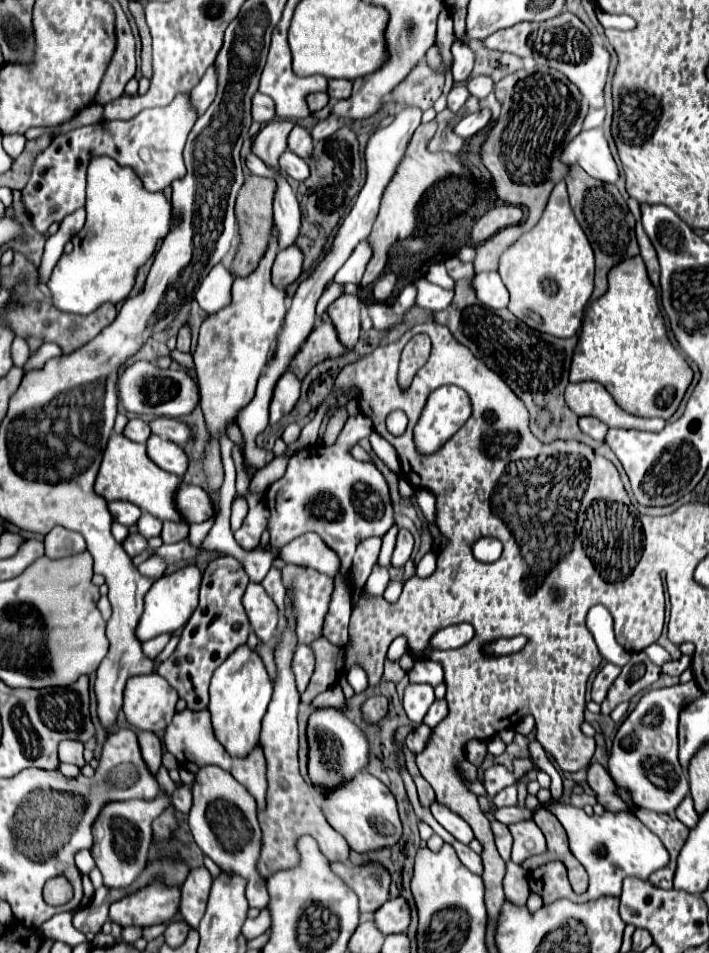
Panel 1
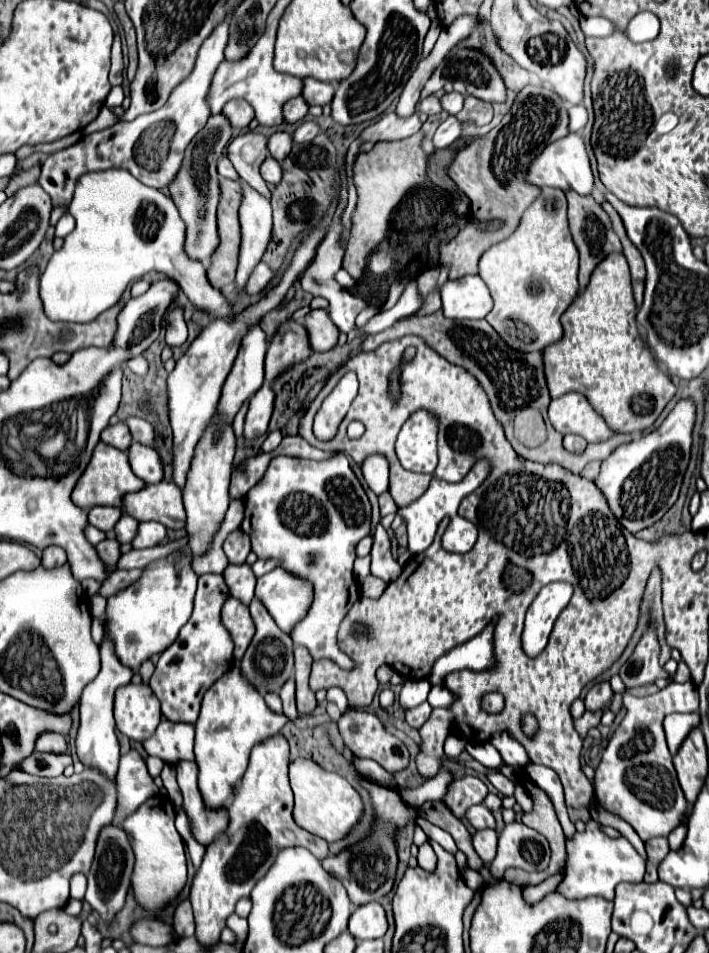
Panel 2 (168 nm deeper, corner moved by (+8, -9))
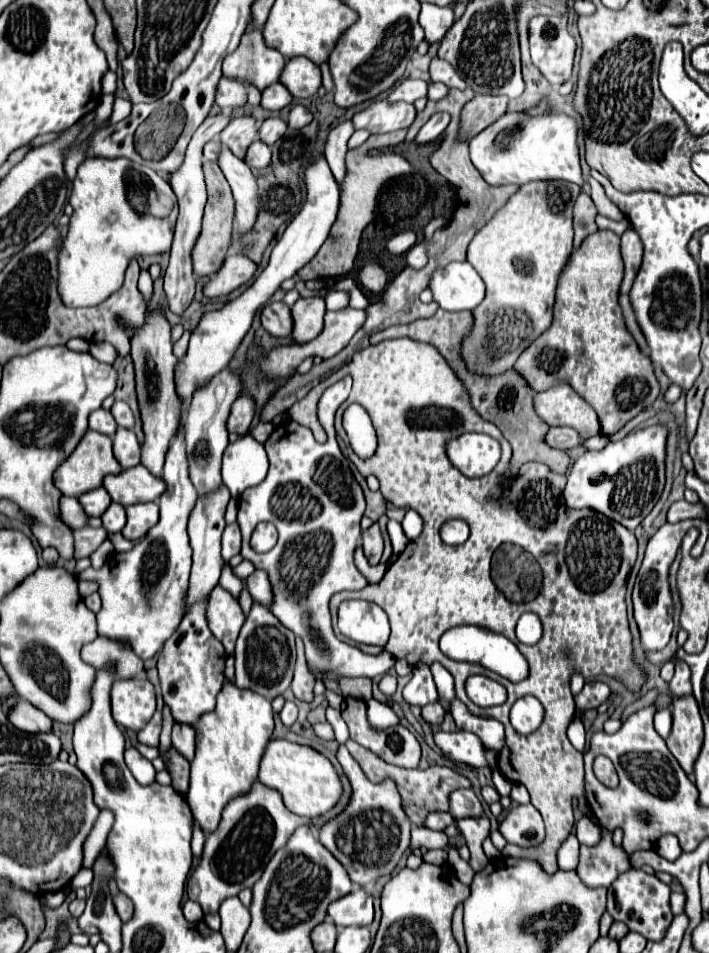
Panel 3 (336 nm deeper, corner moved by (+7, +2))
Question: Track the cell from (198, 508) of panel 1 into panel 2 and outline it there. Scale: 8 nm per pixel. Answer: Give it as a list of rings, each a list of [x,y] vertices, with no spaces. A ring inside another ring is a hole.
[[[169,481],[145,485],[137,493],[125,493],[121,507],[137,521],[159,521],[169,529],[185,527],[181,489]]]

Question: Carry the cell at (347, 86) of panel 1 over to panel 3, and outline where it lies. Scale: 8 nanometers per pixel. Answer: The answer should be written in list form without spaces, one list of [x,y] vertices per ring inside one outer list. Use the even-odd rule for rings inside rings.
[[[292,58],[286,62],[286,70],[282,70],[282,84],[294,98],[310,98],[322,86],[322,74],[308,58]]]

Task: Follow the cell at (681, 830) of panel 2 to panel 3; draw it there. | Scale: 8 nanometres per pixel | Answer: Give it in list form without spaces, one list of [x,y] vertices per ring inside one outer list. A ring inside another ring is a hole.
[[[664,834],[658,842],[656,842],[656,852],[660,856],[664,856],[666,860],[674,860],[682,854],[682,848],[678,844],[678,838],[672,836],[672,834]]]

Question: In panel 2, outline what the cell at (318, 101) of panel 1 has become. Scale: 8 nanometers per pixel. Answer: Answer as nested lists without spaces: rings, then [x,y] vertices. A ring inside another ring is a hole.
[[[301,97],[289,99],[289,101],[283,105],[285,123],[297,123],[297,121],[305,119],[305,117],[307,117],[307,111],[309,111],[309,107],[305,105],[305,101],[303,101]]]

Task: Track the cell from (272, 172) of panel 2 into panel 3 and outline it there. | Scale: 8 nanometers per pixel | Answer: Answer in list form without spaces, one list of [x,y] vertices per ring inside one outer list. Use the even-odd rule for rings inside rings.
[[[256,140],[250,144],[250,150],[246,154],[246,164],[254,170],[264,170],[270,166],[270,158],[272,158],[270,146],[264,144],[262,140]]]

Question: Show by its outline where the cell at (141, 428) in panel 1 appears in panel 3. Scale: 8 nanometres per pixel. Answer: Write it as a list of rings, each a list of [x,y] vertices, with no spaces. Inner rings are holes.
[[[104,408],[96,410],[94,414],[90,414],[90,430],[96,430],[96,432],[106,434],[106,436],[112,438],[116,434],[114,416],[108,410],[104,410]]]

